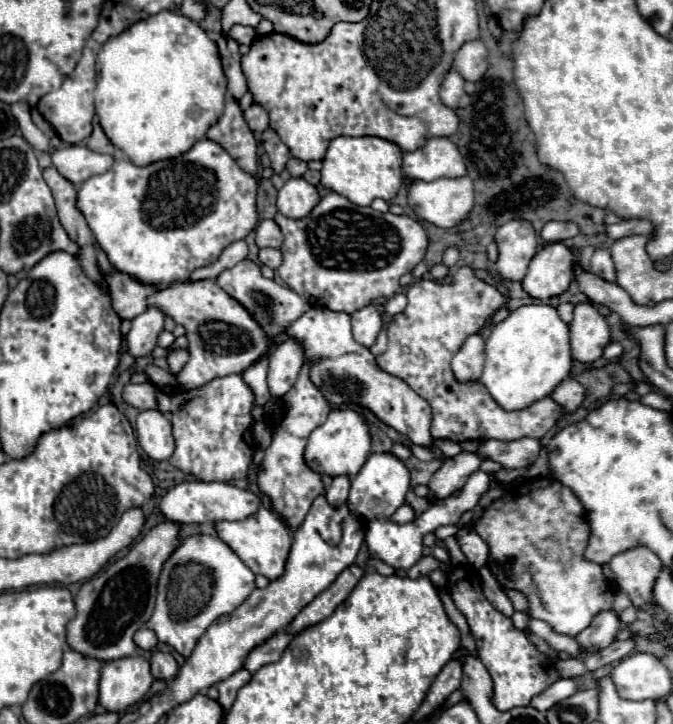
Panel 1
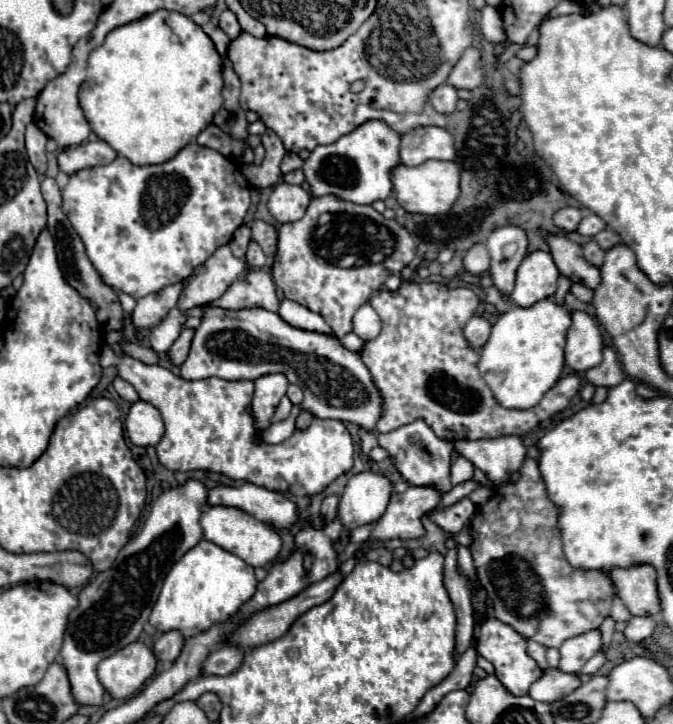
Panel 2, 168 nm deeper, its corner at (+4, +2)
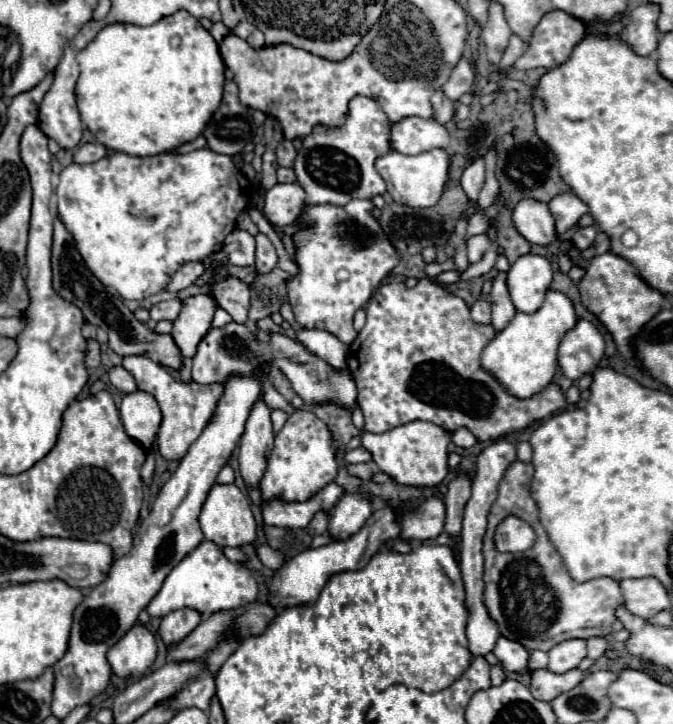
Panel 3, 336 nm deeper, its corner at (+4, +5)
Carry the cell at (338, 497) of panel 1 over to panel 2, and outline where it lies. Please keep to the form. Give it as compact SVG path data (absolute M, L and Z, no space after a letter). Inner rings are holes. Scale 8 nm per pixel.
M327 496L327 498L323 500L323 504L321 504L321 516L325 518L325 520L323 520L325 524L335 518L335 514L337 514L337 504L339 504L339 498L337 498L337 496Z

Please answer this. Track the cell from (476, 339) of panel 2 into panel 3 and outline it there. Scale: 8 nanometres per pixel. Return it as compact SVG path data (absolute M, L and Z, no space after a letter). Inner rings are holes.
M477 301L471 307L471 319L479 325L491 325L491 305L487 301Z

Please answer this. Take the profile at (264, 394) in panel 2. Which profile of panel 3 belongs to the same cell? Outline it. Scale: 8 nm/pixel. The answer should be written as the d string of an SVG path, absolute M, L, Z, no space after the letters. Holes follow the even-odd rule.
M261 397L245 423L245 431L239 443L239 467L245 483L259 485L267 457L273 449L273 423L271 407Z

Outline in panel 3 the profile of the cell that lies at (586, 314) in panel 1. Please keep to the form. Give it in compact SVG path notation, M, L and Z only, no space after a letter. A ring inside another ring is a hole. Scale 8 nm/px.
M579 319L573 329L569 329L559 345L559 365L565 377L579 379L591 373L605 353L605 341L599 329L587 321Z

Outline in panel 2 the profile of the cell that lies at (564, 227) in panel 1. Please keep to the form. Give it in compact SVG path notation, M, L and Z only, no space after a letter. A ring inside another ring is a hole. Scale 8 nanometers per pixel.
M561 208L561 210L555 212L553 222L555 222L557 228L561 228L565 232L575 232L581 218L583 218L583 210L579 210L579 208Z

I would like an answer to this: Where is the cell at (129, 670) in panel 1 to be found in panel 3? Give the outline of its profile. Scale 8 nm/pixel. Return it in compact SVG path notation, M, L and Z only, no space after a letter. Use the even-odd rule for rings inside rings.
M137 623L119 643L107 651L107 663L111 671L121 679L141 677L149 671L157 657L157 643L153 633Z

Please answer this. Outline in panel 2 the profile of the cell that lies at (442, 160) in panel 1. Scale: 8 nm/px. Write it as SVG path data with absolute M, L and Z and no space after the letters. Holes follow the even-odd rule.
M419 126L401 134L401 164L417 166L425 160L453 160L453 136L439 126Z

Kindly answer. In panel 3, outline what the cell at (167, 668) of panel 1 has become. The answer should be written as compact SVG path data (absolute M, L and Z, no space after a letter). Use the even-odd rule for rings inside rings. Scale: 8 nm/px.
M195 609L171 611L169 615L163 617L159 635L167 647L177 645L179 641L183 641L183 637L187 637L187 633L191 633L199 625L199 621L201 621L201 615Z

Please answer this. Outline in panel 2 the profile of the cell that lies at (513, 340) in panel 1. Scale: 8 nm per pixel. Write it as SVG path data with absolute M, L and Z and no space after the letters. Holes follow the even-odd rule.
M545 298L531 308L515 306L493 324L487 344L481 348L479 372L505 408L533 408L543 394L559 380L563 370L565 334L571 326L571 314L553 298Z

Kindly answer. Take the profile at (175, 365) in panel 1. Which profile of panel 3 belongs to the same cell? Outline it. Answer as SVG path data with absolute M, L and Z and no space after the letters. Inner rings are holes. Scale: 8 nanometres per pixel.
M207 293L187 297L187 305L183 305L183 311L175 319L171 333L183 357L195 355L195 345L203 339L203 333L211 329L215 307L215 299Z

